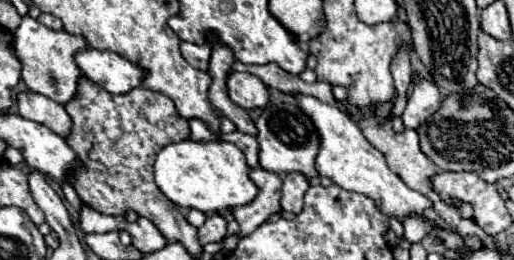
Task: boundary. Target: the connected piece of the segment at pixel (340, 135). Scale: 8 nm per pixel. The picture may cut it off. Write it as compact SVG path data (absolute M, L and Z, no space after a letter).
M289 92L289 94L297 100L297 106L311 118L313 126L317 128L319 154L315 158L315 168L321 178L329 178L333 184L345 190L359 192L359 194L373 198L377 208L387 216L407 218L411 212L421 216L421 212L431 206L431 200L427 196L411 190L399 178L399 174L389 170L389 166L385 164L385 156L365 140L359 126L347 114L343 114L339 108L331 104L319 102L317 98L311 98L299 92Z

